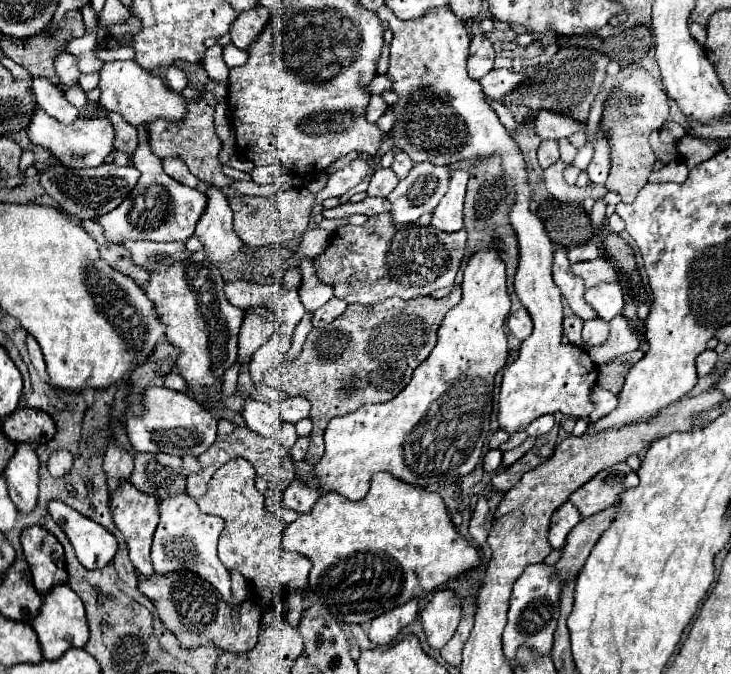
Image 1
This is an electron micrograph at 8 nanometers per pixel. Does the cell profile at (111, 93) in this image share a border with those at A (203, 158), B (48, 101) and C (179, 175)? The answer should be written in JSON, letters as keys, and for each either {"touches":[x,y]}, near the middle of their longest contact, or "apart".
{"A":{"touches":[171,119]},"B":"apart","C":"apart"}

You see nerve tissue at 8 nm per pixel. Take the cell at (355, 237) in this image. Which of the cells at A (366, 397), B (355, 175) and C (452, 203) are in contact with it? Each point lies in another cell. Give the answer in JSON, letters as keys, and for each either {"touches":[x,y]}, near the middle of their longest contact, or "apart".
{"A":{"touches":[387,298]},"B":"apart","C":{"touches":[442,230]}}

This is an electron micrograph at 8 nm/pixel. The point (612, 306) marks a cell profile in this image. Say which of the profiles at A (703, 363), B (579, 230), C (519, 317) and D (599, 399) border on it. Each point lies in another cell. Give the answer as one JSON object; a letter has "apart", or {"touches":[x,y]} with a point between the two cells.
{"A":"apart","B":"apart","C":"apart","D":"apart"}

